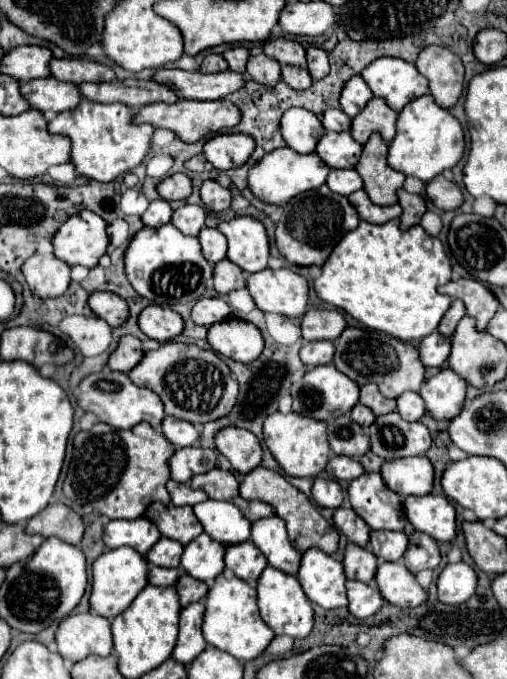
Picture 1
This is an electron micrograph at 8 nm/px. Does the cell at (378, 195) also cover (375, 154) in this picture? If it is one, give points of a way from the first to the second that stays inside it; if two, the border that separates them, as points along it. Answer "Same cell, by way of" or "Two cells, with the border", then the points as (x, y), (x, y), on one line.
Same cell, by way of (376, 190)

